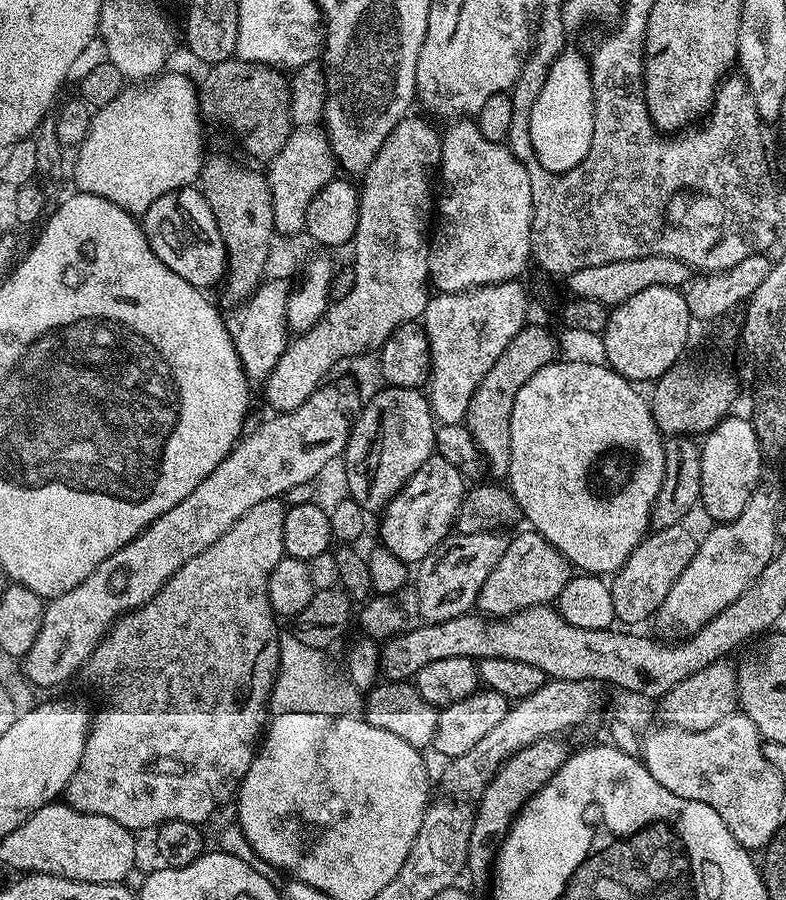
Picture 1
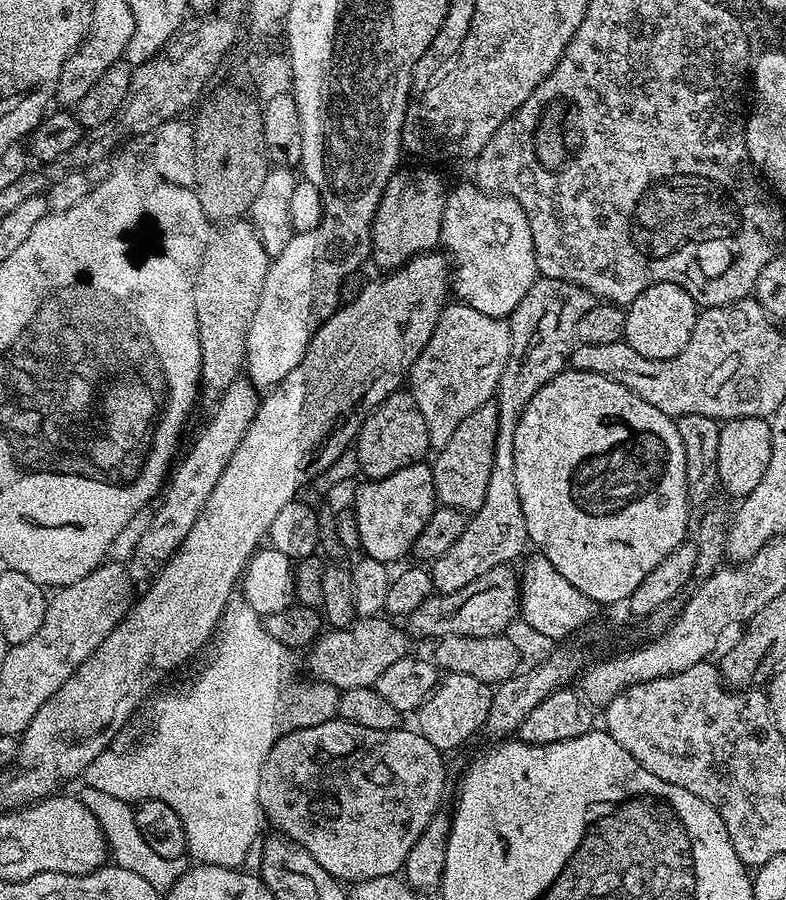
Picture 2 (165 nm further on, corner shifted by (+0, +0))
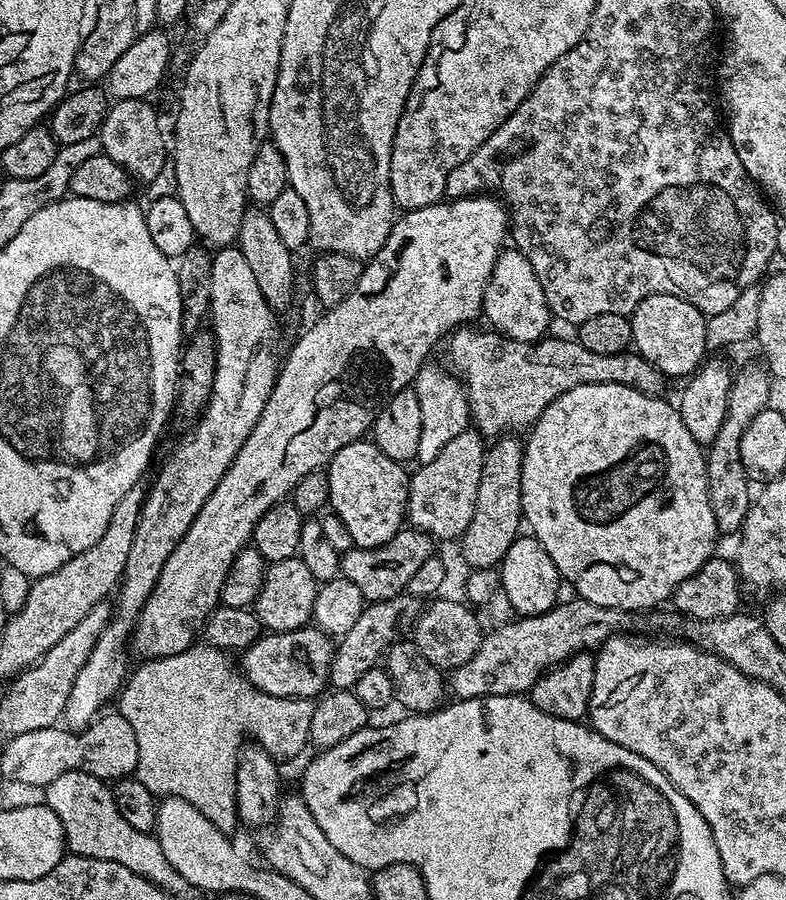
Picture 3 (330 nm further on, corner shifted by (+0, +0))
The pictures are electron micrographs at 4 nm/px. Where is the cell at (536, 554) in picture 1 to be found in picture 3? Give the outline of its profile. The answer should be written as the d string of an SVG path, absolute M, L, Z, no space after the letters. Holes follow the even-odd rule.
M401 594L389 600L369 603L364 607L362 614L358 614L358 622L354 622L354 626L350 626L350 630L346 630L346 634L339 637L338 643L335 645L332 654L332 669L328 675L331 687L336 690L355 689L358 678L362 678L362 674L366 674L366 670L377 667L385 659L389 646L401 639L407 633L404 632L407 628L409 631L415 625L418 615L416 604L418 604L417 597Z

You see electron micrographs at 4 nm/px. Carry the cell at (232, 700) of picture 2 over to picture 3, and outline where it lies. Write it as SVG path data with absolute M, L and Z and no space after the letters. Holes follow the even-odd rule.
M197 642L191 648L182 650L182 654L170 654L169 656L155 656L153 660L144 660L140 665L135 665L134 671L129 675L122 691L118 696L118 711L120 715L126 718L126 722L130 722L131 728L134 730L134 738L138 738L138 766L136 767L134 776L142 782L142 786L146 786L146 790L150 790L157 798L168 796L177 796L190 802L195 809L200 810L218 828L218 830L232 834L238 825L238 817L236 815L236 759L240 757L240 750L245 743L244 735L249 732L249 737L254 738L255 743L261 748L265 748L277 761L283 762L291 756L296 756L304 747L309 747L310 741L310 718L314 718L315 703L308 698L282 698L281 696L271 696L262 690L258 690L244 676L243 671L231 660L229 653L223 648L215 648L213 644L207 642Z

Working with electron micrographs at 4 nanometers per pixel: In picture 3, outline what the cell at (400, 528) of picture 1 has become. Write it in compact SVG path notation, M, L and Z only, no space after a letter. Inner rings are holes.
M361 438L350 442L350 446L342 446L338 454L326 465L329 478L328 504L331 511L336 513L338 518L350 530L350 538L357 548L377 548L382 542L390 542L394 534L398 534L401 528L405 527L408 515L408 481L410 472L401 461L394 458L386 458L382 450L373 444L371 439Z

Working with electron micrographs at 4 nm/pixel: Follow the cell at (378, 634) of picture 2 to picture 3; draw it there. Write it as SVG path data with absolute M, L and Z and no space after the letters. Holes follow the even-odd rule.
M315 626L293 632L268 632L243 649L242 671L254 687L271 696L316 698L329 687L333 651L333 637Z

